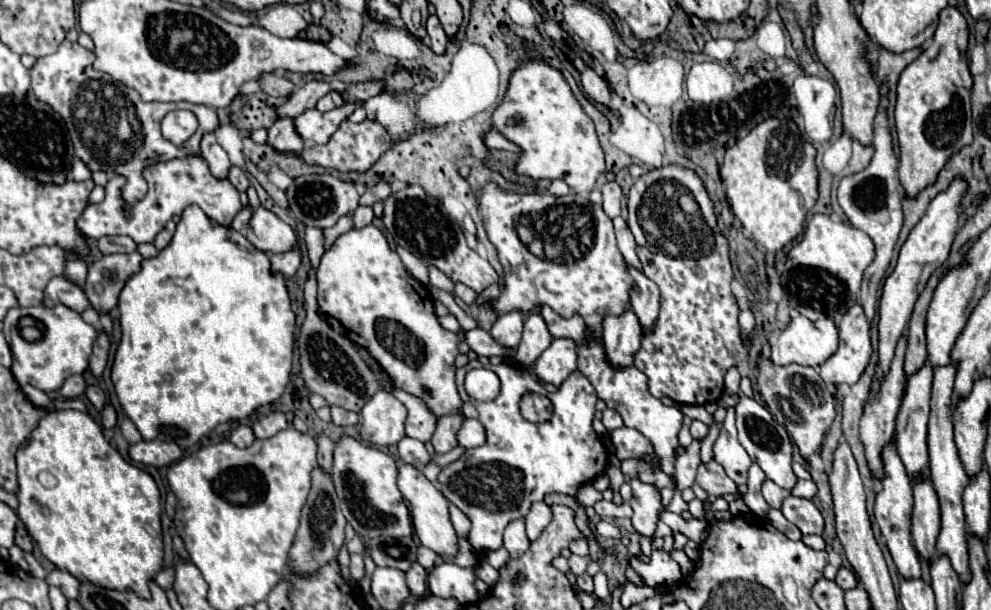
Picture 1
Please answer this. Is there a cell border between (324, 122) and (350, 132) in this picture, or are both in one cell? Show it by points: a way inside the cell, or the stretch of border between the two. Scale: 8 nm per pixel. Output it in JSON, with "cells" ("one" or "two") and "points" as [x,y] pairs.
{"cells":"two","points":[[307,144],[322,145],[328,143],[333,133],[341,126],[341,123],[349,118]]}

